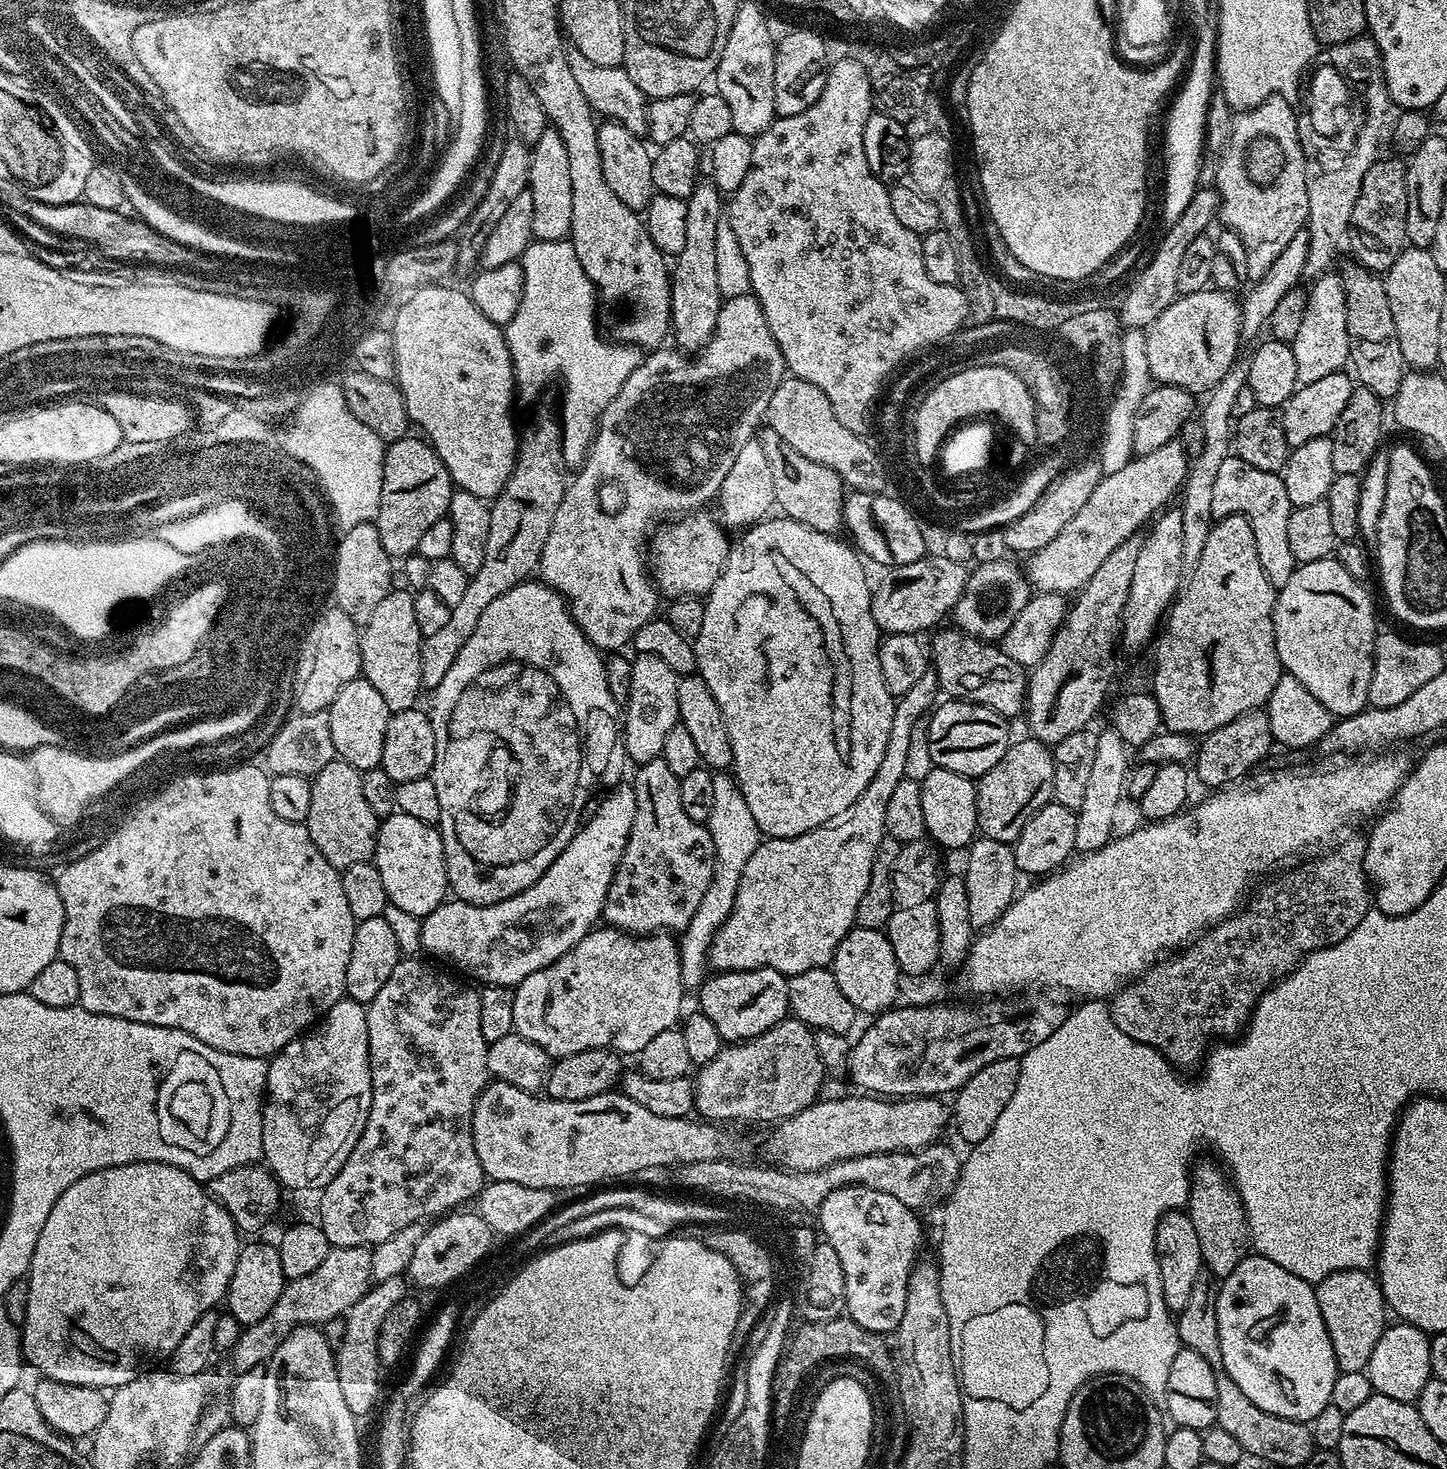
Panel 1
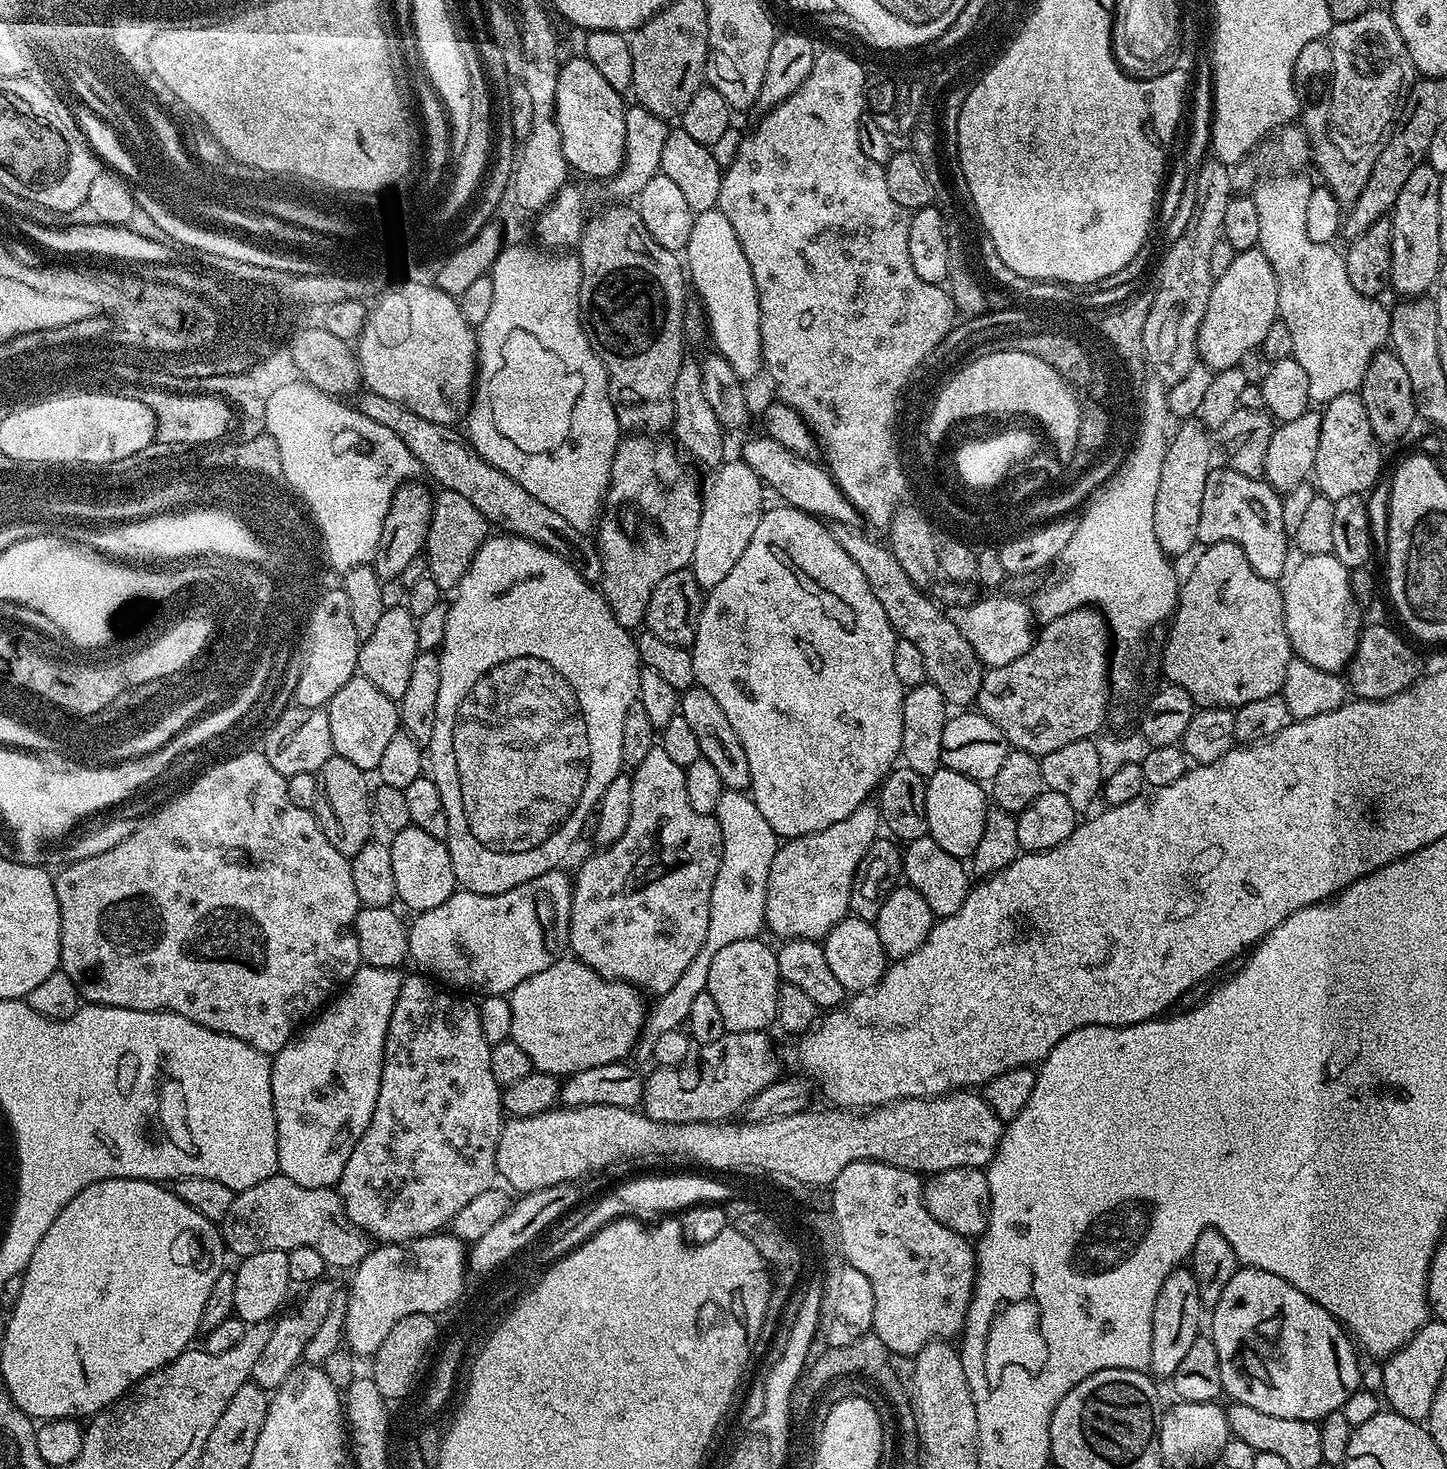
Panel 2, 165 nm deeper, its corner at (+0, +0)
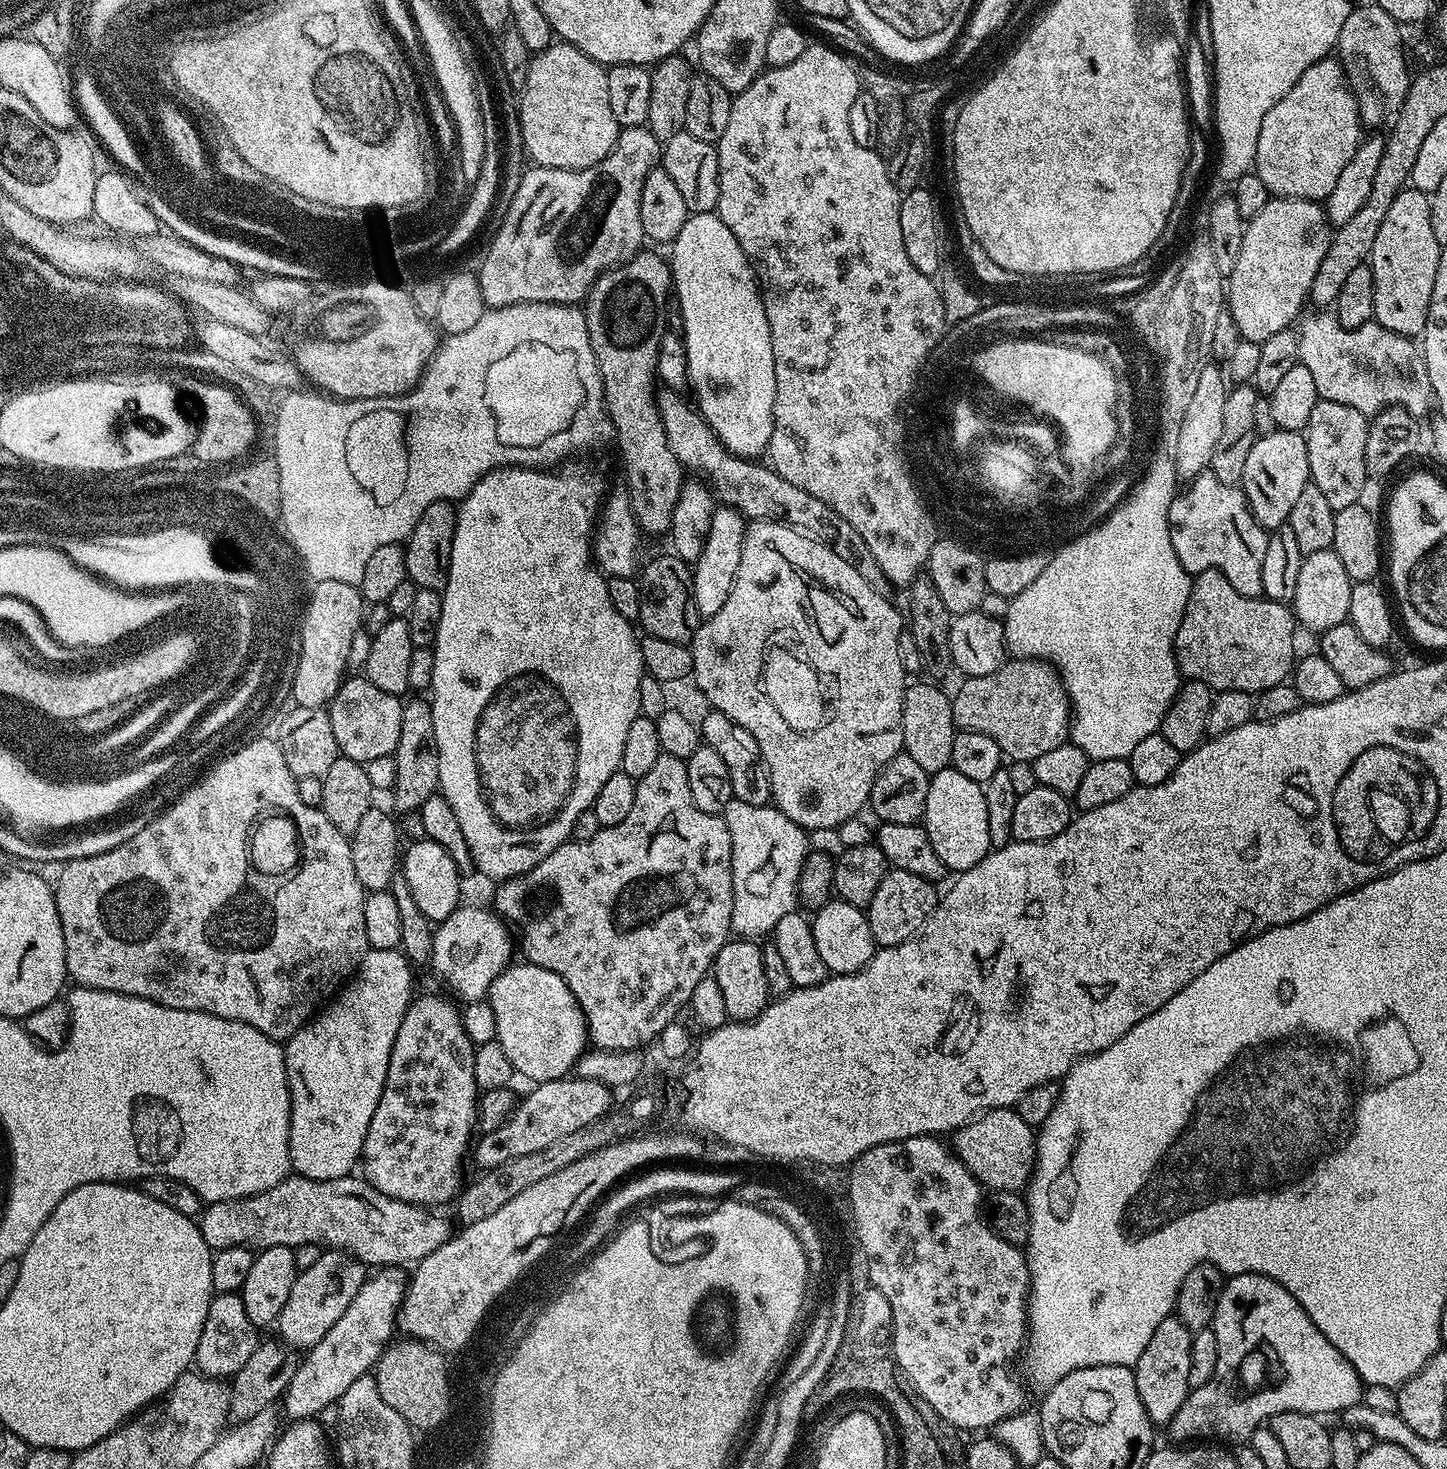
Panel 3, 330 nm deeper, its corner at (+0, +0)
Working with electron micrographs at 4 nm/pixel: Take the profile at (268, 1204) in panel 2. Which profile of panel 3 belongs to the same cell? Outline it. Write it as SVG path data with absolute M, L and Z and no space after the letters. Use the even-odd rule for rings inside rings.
M290 1174L278 1186L253 1196L208 1204L198 1217L200 1233L209 1248L219 1250L242 1246L259 1250L270 1246L295 1249L307 1244L319 1244L324 1250L343 1250L356 1256L366 1266L415 1266L426 1254L434 1254L454 1234L453 1221L439 1216L439 1211L382 1194L374 1185L356 1174L333 1180L315 1180Z

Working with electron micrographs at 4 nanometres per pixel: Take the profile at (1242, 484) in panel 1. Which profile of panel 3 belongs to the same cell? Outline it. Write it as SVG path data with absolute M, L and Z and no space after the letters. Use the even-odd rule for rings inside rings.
M1205 470L1187 485L1185 490L1177 491L1168 507L1168 529L1170 530L1170 546L1174 546L1174 554L1178 554L1178 562L1190 574L1205 572L1213 568L1218 570L1243 596L1265 595L1262 584L1262 566L1265 561L1269 529L1264 528L1254 518L1244 489L1226 482L1218 482L1210 470Z

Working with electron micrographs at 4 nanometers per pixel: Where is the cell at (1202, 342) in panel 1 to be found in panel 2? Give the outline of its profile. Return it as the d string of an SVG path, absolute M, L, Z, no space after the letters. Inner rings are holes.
M1259 247L1237 252L1226 274L1215 277L1204 320L1196 331L1199 359L1213 370L1234 368L1248 351L1259 349L1266 330L1278 319L1278 282Z

